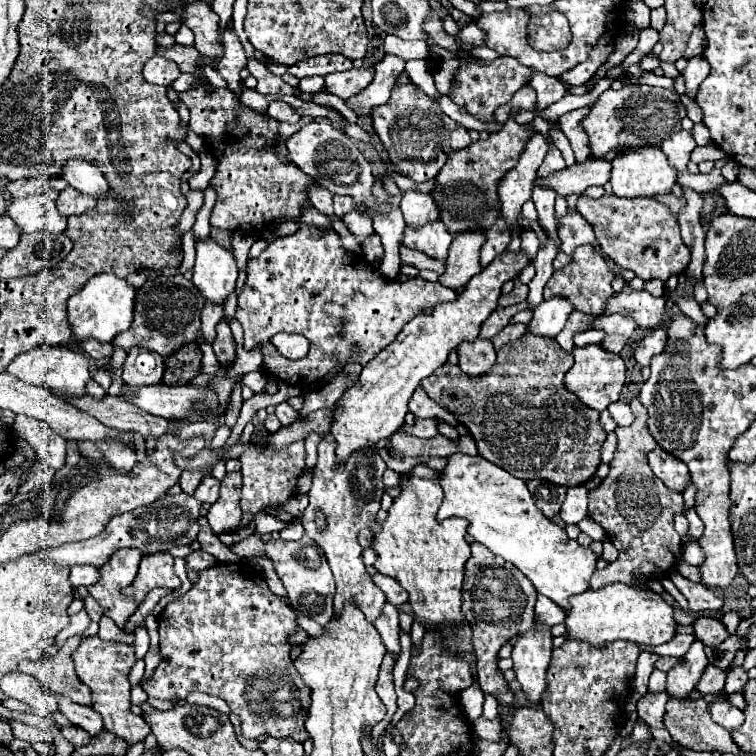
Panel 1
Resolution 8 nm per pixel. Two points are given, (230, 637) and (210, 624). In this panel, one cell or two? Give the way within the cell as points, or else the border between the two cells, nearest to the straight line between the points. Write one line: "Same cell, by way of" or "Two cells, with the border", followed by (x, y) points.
Same cell, by way of (219, 631)

